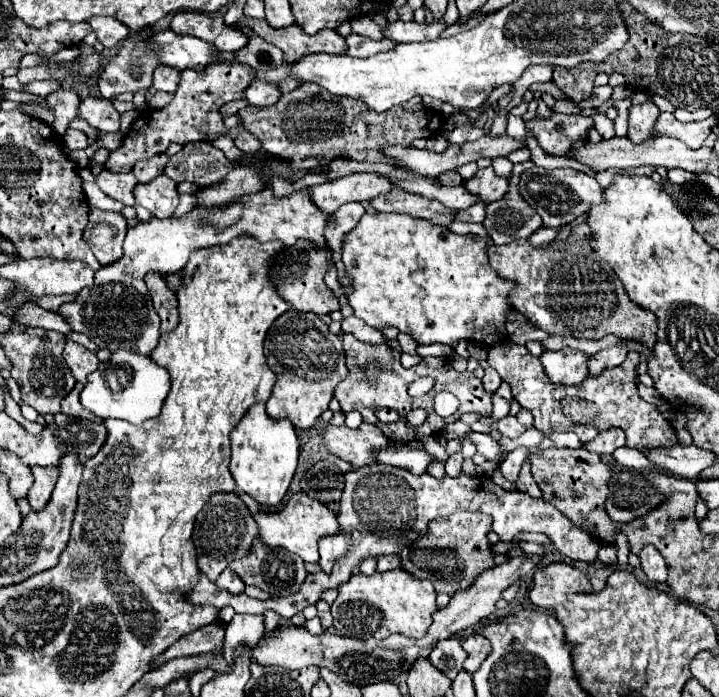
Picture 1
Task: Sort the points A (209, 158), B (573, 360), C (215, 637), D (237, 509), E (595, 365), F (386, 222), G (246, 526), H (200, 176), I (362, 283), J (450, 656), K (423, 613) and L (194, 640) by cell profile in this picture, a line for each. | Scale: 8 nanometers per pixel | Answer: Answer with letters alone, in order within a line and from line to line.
A H
B
C L
D G
E
F I
J
K

